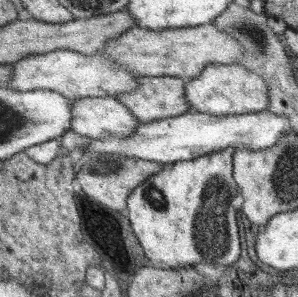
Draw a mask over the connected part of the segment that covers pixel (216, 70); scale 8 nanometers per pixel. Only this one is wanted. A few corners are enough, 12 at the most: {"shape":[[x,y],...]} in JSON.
{"shape":[[238,64],[208,65],[187,79],[192,111],[262,112],[265,79]]}

